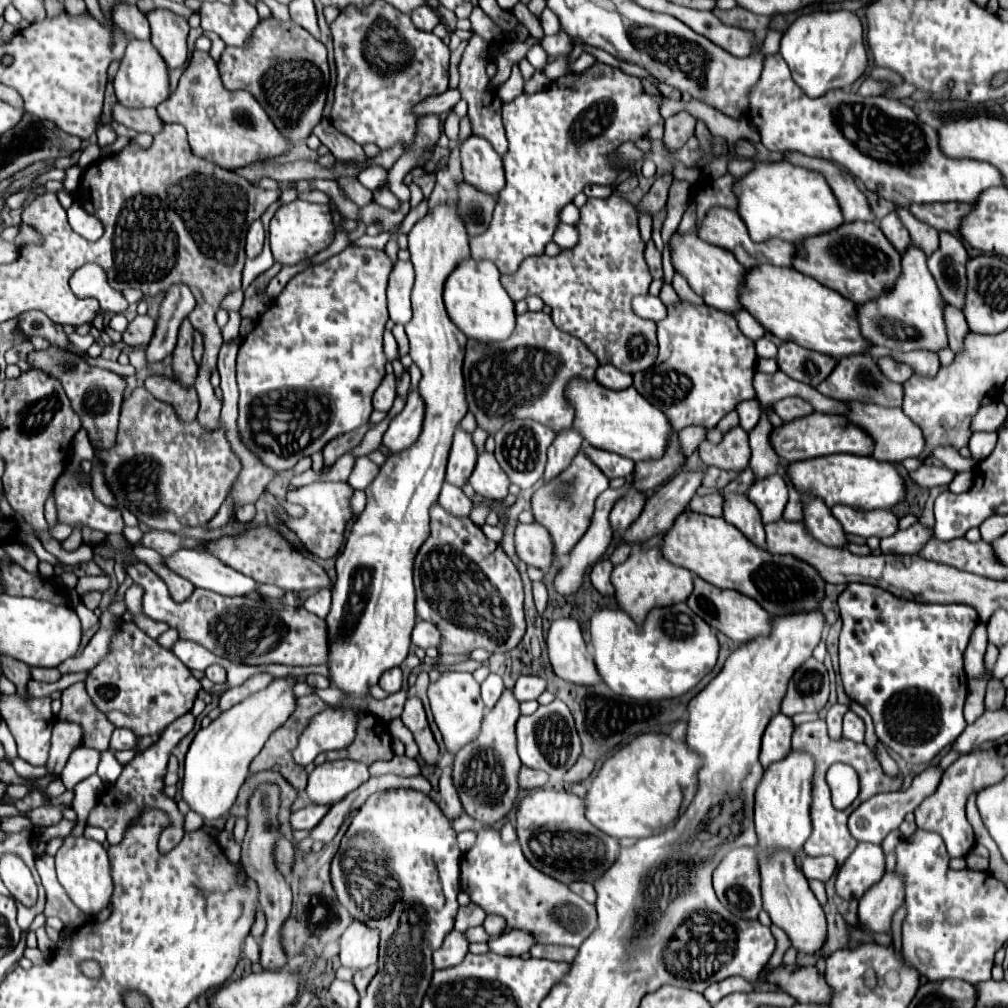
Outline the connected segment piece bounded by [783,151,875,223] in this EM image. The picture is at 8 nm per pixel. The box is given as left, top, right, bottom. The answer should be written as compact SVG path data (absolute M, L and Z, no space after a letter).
M797 151L783 153L783 159L787 159L793 165L819 171L827 179L831 191L837 195L839 207L843 211L843 219L847 223L853 223L853 221L875 221L875 215L869 209L869 203L867 203L865 195L857 189L857 185L851 179L851 175L847 171L841 171L841 167L837 167L833 161L807 157L807 155L797 153Z

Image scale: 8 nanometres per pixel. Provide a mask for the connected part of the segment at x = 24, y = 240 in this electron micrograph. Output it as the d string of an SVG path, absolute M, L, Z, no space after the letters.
M23 225L21 227L21 233L17 235L17 239L15 239L15 243L19 244L19 247L23 247L23 245L27 245L27 243L39 243L41 241L41 237L35 233L35 229L31 229L29 225Z

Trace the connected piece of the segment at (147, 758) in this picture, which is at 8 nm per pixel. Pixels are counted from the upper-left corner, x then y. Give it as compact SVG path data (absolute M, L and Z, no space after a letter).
M187 713L185 717L187 717L187 723L181 721L181 723L175 723L175 725L171 725L171 727L167 727L167 729L163 731L161 739L159 739L155 745L151 745L151 747L147 747L145 751L137 753L137 755L123 767L123 773L119 775L119 779L109 787L109 791L103 791L103 795L101 795L99 801L97 801L97 805L91 809L91 813L89 813L89 817L87 817L87 825L103 827L103 829L107 831L107 839L109 839L111 845L113 845L113 843L119 843L119 841L123 839L123 833L125 833L129 821L131 821L133 817L137 817L137 815L139 815L143 809L147 809L147 807L163 809L163 811L167 811L167 813L171 815L171 827L167 827L167 829L161 833L161 837L159 837L158 840L158 849L161 853L169 853L169 851L183 839L183 833L185 833L185 829L183 829L185 815L177 809L175 799L171 799L171 797L167 797L167 795L163 793L163 787L165 787L163 777L165 777L165 773L167 773L167 761L169 761L171 749L179 743L179 739L181 739L183 735L187 735L187 733L193 729L195 717L193 717L191 713Z

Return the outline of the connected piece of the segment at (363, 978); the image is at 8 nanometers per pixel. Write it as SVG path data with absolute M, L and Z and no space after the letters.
M371 965L367 969L361 969L361 971L355 971L355 977L353 977L353 983L357 987L357 991L363 995L363 991L367 989L367 983L375 977L377 973L377 965Z

